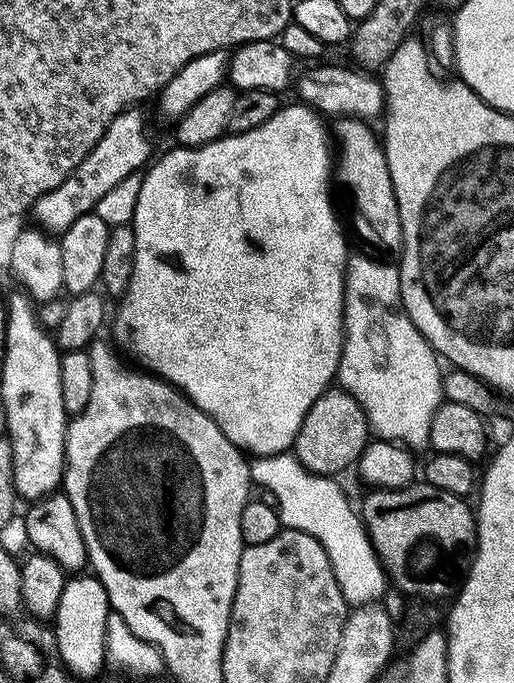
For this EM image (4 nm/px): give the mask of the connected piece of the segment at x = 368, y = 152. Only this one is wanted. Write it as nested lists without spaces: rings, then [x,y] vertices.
[[[340,118],[335,121],[334,140],[338,145],[338,163],[334,176],[344,187],[344,192],[352,201],[348,208],[352,211],[352,228],[360,235],[360,240],[372,254],[389,252],[399,257],[404,250],[402,214],[398,210],[398,194],[394,190],[394,178],[388,169],[388,155],[378,132],[371,123],[363,120]]]

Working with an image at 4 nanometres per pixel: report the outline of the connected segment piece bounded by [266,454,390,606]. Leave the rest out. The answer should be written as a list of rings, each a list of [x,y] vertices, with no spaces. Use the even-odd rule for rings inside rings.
[[[281,454],[267,457],[268,464],[268,488],[276,495],[275,507],[280,514],[280,521],[285,529],[294,532],[310,534],[326,550],[330,562],[334,566],[334,578],[338,578],[342,594],[352,606],[372,606],[387,594],[390,589],[388,574],[384,565],[380,563],[380,557],[376,555],[376,547],[372,539],[368,537],[368,529],[364,527],[361,513],[352,509],[348,496],[336,485],[335,479],[327,476],[315,476],[298,463],[295,455]]]

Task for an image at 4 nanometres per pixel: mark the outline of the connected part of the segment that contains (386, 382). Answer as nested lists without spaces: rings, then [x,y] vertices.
[[[364,256],[349,259],[344,350],[336,380],[362,406],[375,437],[399,442],[412,450],[426,448],[433,420],[446,402],[443,363],[412,320],[403,314],[399,269]]]

